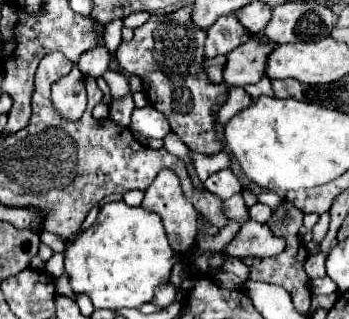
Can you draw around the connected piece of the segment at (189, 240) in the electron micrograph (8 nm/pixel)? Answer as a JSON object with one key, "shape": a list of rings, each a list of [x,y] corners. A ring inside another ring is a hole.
{"shape":[[[166,168],[162,172],[158,172],[158,176],[154,178],[154,182],[150,184],[150,190],[144,194],[142,208],[150,210],[150,212],[156,212],[162,218],[164,228],[168,232],[168,240],[172,242],[170,246],[172,246],[174,252],[178,252],[180,256],[186,256],[186,252],[192,252],[194,242],[196,242],[196,234],[198,234],[198,228],[196,228],[196,210],[184,198],[184,194],[180,190],[180,180],[178,180],[178,176],[174,176],[174,172],[166,170]]]}

